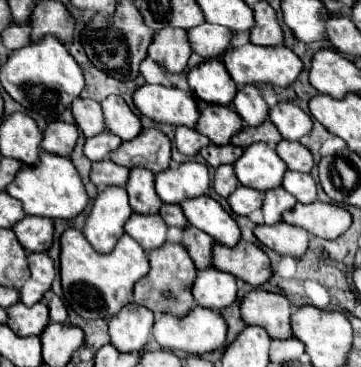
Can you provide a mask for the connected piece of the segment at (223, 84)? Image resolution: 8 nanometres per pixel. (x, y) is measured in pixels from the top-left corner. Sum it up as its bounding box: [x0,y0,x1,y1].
[188,58,238,106]

